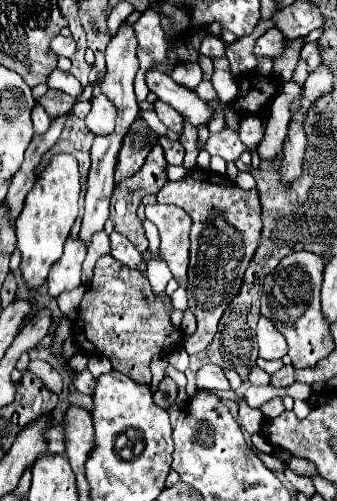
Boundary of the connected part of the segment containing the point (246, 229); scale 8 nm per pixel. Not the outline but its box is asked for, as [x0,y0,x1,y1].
[179,122,261,355]

